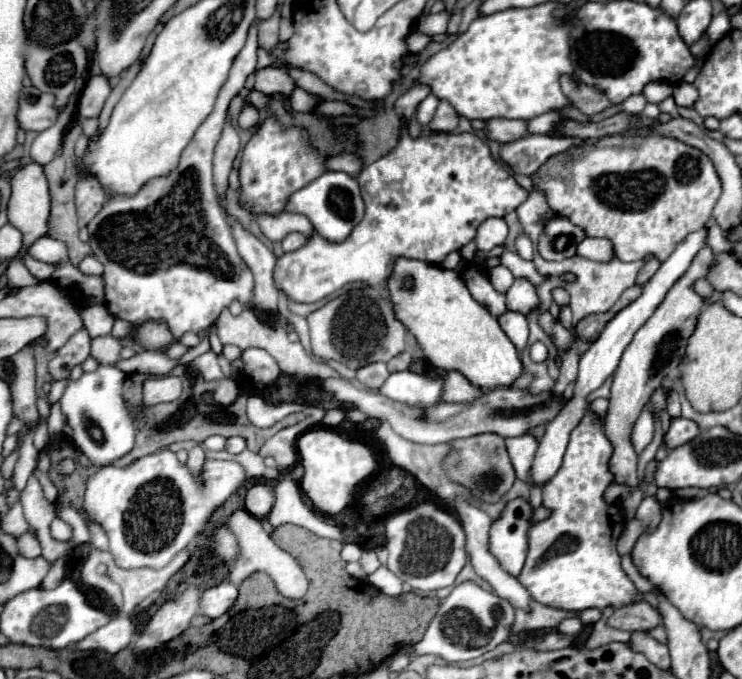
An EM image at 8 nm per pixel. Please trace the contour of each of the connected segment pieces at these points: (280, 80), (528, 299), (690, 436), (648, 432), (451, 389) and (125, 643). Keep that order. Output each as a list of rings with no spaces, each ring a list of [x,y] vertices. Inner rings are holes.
[[[260,68],[254,72],[254,90],[274,96],[274,94],[290,94],[296,88],[292,78],[280,68]]]
[[[516,278],[506,292],[506,298],[508,298],[508,310],[520,312],[524,316],[540,308],[540,296],[536,292],[536,286],[528,278]]]
[[[674,418],[670,424],[670,432],[666,436],[666,444],[670,450],[684,446],[686,442],[694,440],[700,434],[700,426],[694,420],[686,420],[686,418]]]
[[[644,408],[642,414],[638,416],[636,424],[634,424],[634,430],[632,430],[632,446],[634,446],[634,450],[642,452],[652,442],[652,436],[654,436],[654,418]]]
[[[438,370],[438,378],[444,380],[442,400],[446,402],[470,402],[470,398],[478,398],[478,394],[482,394],[482,390],[472,386],[456,370]]]
[[[118,616],[110,620],[106,626],[96,630],[94,634],[86,636],[82,642],[78,642],[76,650],[102,650],[108,654],[118,654],[120,650],[128,648],[136,636],[134,620],[128,616]]]

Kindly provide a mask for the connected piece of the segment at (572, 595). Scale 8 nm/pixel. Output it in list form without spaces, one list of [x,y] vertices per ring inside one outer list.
[[[580,422],[572,434],[558,474],[550,486],[542,488],[544,506],[550,508],[550,518],[532,524],[528,530],[528,556],[518,576],[518,582],[530,596],[552,608],[580,612],[586,608],[604,610],[608,606],[622,608],[640,600],[648,600],[656,608],[658,600],[650,592],[640,592],[626,576],[616,550],[616,528],[624,526],[624,516],[616,504],[608,504],[604,494],[614,484],[610,458],[612,442],[594,422]]]

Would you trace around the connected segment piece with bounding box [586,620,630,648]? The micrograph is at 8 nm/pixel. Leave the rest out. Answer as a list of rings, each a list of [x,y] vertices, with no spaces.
[[[598,620],[598,622],[594,624],[594,630],[592,630],[590,638],[586,640],[586,646],[588,646],[588,648],[594,648],[594,646],[602,646],[602,644],[614,642],[614,640],[618,640],[618,642],[628,642],[628,640],[630,640],[630,634],[626,634],[626,632],[622,632],[622,630],[610,630],[610,626],[606,626],[604,620]]]

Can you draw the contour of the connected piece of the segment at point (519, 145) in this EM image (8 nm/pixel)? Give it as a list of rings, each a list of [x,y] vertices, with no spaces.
[[[530,134],[512,144],[502,144],[500,156],[506,164],[512,166],[516,174],[534,174],[542,164],[546,164],[552,156],[558,156],[580,140],[574,136],[546,136],[546,134]]]

